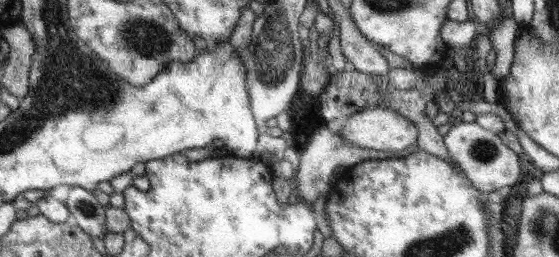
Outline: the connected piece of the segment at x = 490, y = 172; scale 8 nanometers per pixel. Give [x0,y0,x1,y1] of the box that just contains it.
[443,122,522,193]

